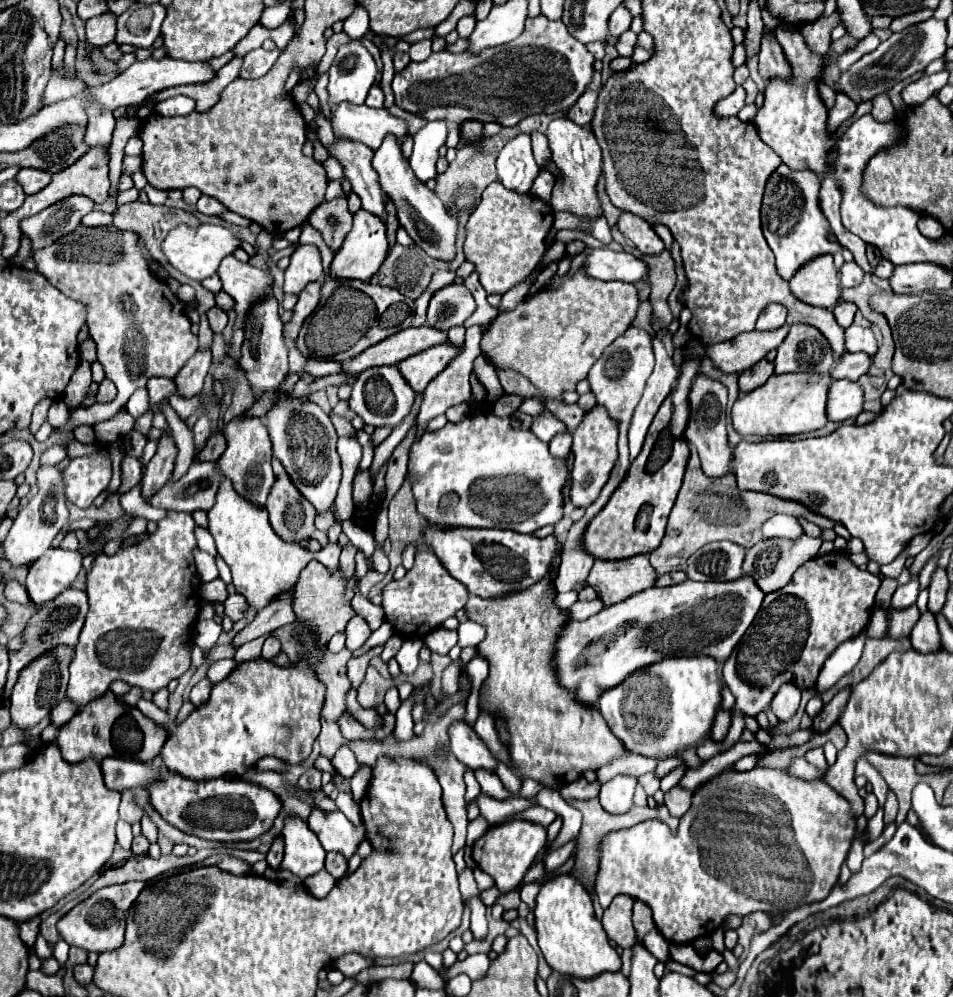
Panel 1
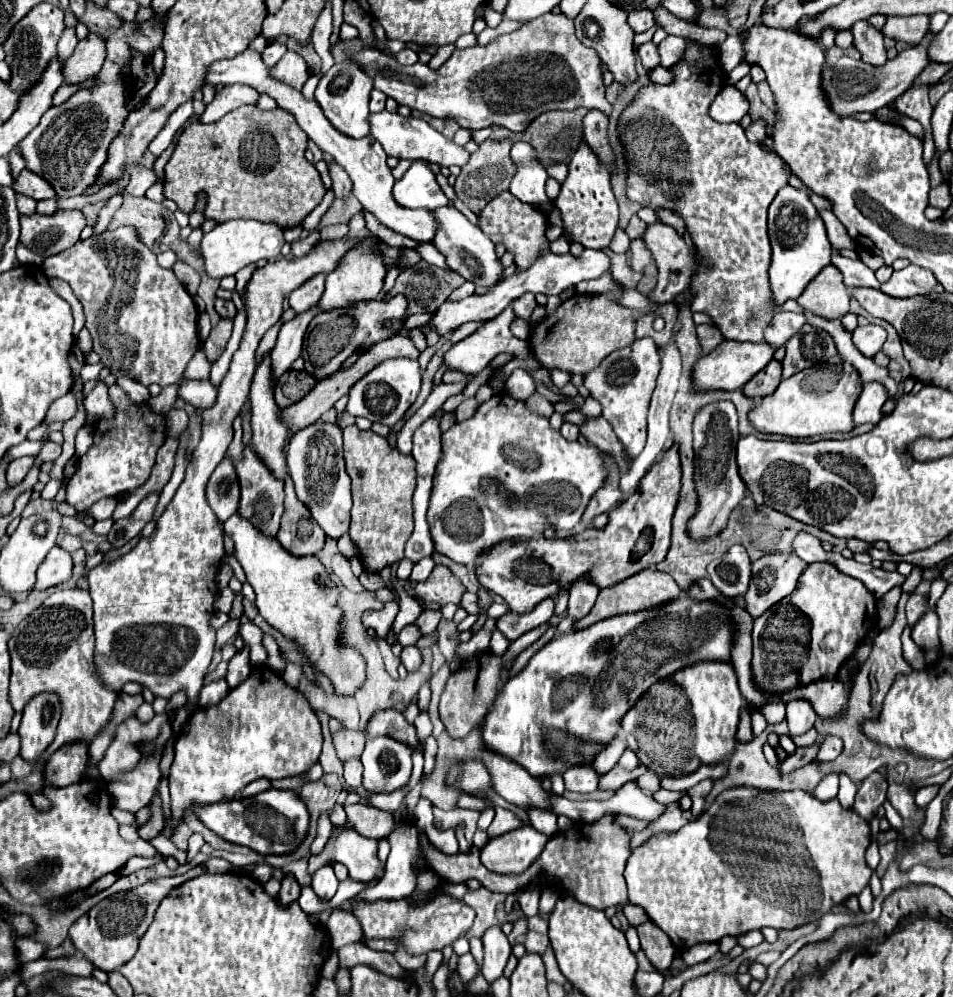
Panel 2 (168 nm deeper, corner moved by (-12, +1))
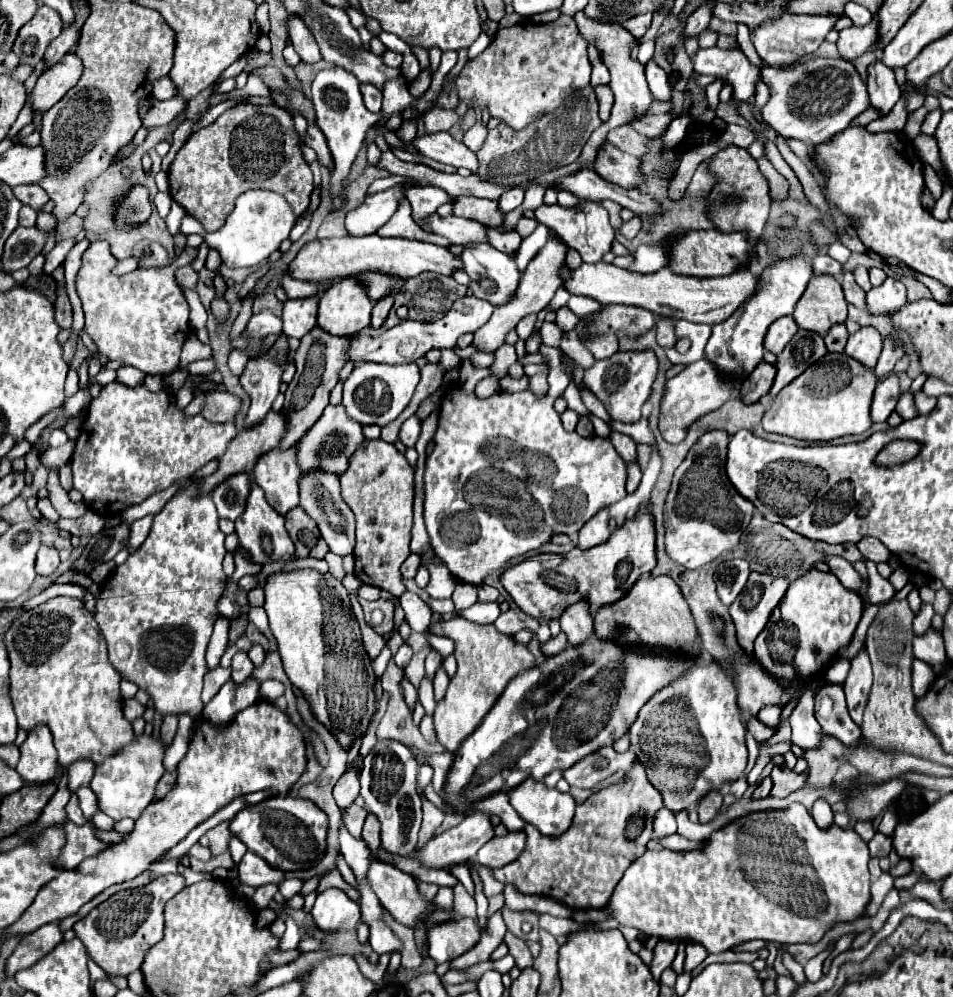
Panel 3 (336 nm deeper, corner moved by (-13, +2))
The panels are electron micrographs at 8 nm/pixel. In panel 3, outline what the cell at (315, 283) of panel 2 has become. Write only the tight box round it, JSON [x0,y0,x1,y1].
[282,298,318,338]

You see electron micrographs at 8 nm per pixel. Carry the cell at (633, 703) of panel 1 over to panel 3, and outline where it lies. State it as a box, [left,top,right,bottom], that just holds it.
[628,664,748,814]

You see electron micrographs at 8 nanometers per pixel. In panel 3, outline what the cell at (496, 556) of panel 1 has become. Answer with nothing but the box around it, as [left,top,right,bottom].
[502,514,656,620]

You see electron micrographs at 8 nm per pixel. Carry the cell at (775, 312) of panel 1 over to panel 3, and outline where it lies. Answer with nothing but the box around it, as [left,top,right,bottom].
[764,316,798,356]

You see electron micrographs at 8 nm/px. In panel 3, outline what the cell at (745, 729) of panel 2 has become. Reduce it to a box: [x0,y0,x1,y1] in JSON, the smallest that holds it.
[746,716,774,742]

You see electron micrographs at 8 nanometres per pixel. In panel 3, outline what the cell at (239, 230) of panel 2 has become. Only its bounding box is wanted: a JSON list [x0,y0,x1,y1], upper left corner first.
[204,190,298,268]

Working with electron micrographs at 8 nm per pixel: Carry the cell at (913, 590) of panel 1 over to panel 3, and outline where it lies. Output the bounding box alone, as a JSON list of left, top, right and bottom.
[914,604,934,636]

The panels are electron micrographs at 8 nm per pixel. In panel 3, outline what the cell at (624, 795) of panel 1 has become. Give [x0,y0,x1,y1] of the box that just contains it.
[654,808,676,838]

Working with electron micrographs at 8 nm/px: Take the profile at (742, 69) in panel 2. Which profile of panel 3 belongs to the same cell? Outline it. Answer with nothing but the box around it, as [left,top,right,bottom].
[706,80,722,108]

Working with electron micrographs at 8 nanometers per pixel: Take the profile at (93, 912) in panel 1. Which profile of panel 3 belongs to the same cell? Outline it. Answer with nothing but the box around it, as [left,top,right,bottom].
[74,874,184,976]

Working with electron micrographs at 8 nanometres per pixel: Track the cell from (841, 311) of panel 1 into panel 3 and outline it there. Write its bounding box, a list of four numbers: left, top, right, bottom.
[824,324,848,352]

